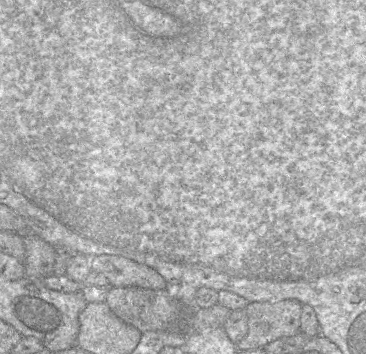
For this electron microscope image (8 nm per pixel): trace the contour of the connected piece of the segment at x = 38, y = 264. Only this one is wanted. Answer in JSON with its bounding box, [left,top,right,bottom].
[23,234,57,279]

